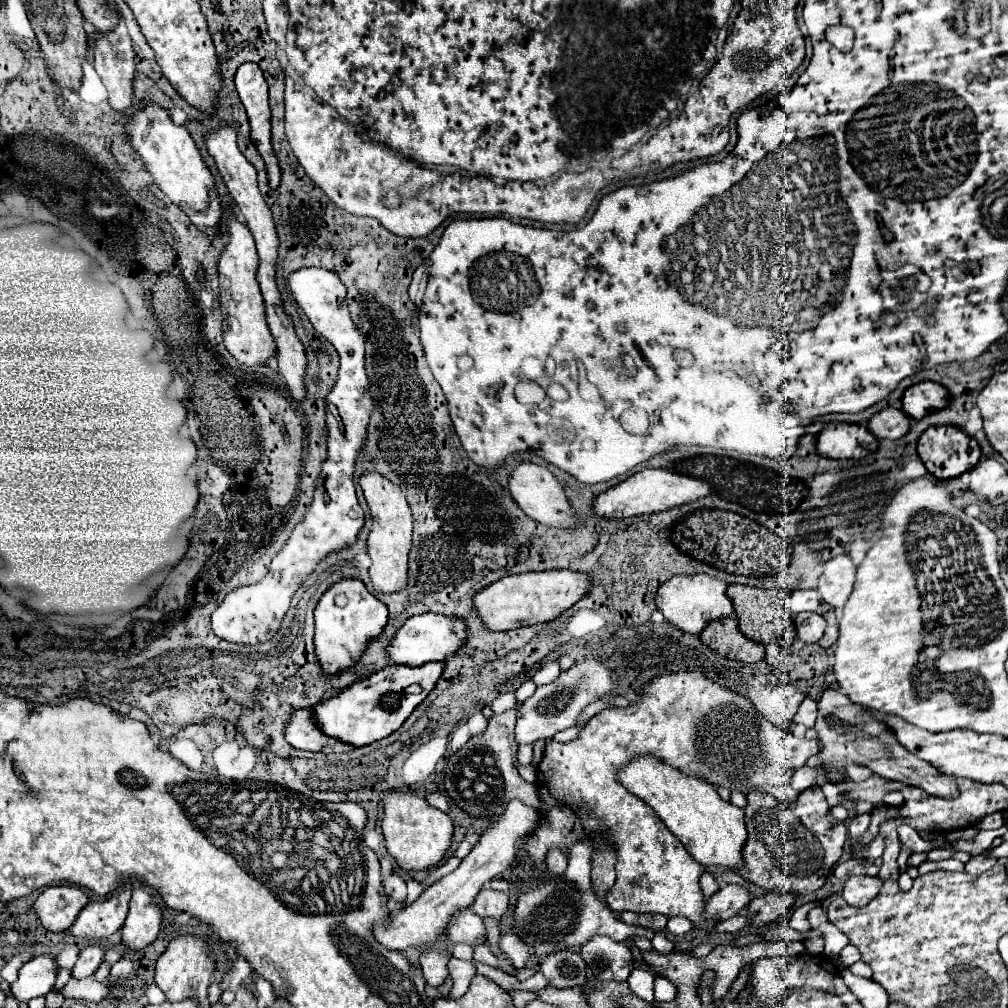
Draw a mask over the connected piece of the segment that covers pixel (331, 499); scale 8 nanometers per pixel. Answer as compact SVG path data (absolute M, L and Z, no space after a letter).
M300 268L288 276L290 292L296 304L304 310L314 330L326 338L340 356L340 370L336 384L324 398L326 404L326 444L328 456L322 462L320 484L316 480L314 500L302 522L296 524L284 548L272 558L270 572L256 584L238 586L228 592L222 604L212 612L210 622L218 638L238 644L262 644L278 632L280 620L290 606L292 594L314 570L320 558L356 540L360 528L364 526L364 510L356 500L356 490L352 482L356 454L366 436L368 416L372 412L372 394L368 390L368 376L364 372L364 338L350 320L346 304L346 288L340 278L324 268Z

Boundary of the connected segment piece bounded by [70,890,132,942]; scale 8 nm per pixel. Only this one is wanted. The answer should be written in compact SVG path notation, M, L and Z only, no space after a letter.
M130 890L120 892L118 896L110 896L108 900L96 900L82 908L80 916L72 924L70 932L74 936L90 938L90 940L106 940L110 934L122 928L128 904L130 904Z

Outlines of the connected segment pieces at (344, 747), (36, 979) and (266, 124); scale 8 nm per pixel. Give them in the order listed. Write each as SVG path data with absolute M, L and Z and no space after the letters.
M292 710L288 722L286 722L286 732L284 738L290 746L298 748L298 750L310 750L310 752L322 752L322 754L330 754L330 752L350 752L354 746L338 742L338 740L330 740L330 736L326 738L316 724L312 724L312 716L308 716L308 710Z
M48 954L36 956L20 968L18 980L12 984L12 994L22 1002L28 1002L30 998L36 996L46 996L48 992L54 990L56 974L58 966L52 956Z
M242 64L234 76L238 96L246 108L250 120L250 138L260 156L266 162L268 186L276 190L280 184L280 168L270 144L270 106L268 106L268 86L258 64Z

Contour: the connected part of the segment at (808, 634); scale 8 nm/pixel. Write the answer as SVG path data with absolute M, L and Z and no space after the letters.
M800 612L796 616L796 628L798 628L798 638L806 644L814 644L822 638L826 620L822 614L816 612Z

